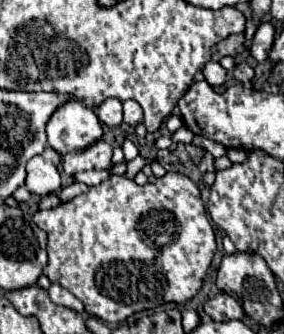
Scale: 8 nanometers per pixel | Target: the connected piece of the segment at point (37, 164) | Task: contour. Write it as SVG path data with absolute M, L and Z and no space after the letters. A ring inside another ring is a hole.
M34 156L26 164L24 186L36 196L48 196L60 190L60 172L52 162L44 160L42 156Z

